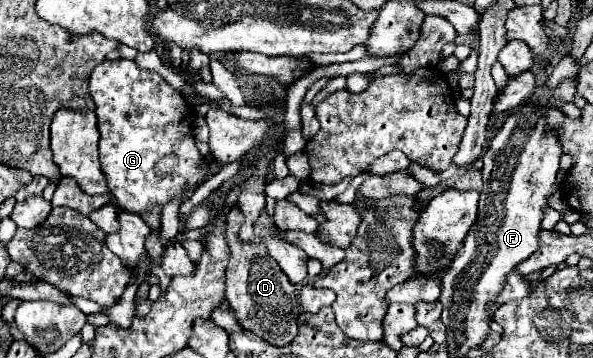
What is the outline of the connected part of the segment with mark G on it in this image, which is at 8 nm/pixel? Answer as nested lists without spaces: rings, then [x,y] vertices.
[[[106,60],[90,76],[90,96],[96,104],[100,130],[100,170],[106,176],[108,188],[120,208],[142,214],[150,206],[164,206],[176,194],[192,194],[194,188],[208,176],[202,154],[196,150],[192,136],[194,112],[184,96],[174,90],[160,74],[142,70],[134,60]]]

